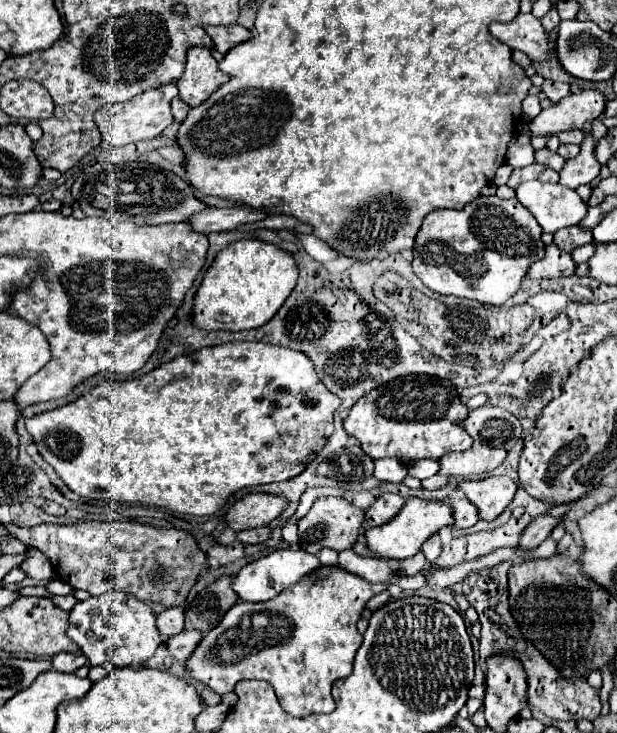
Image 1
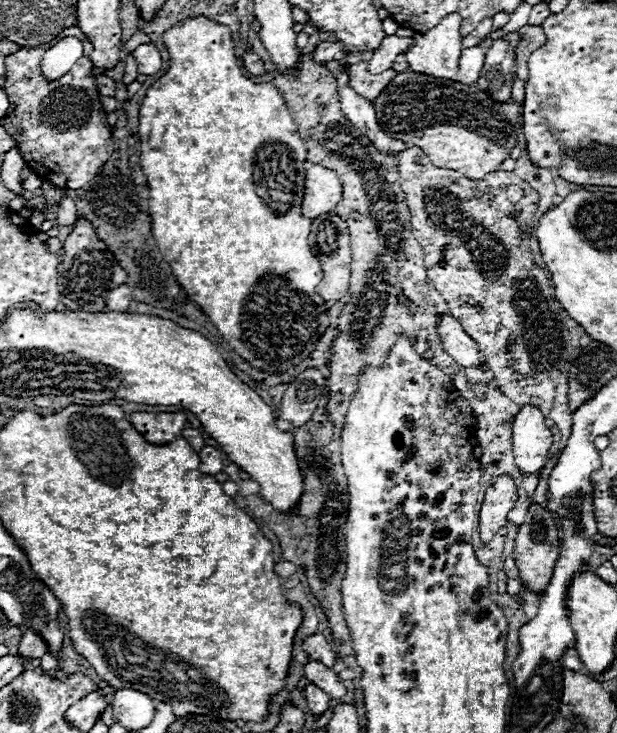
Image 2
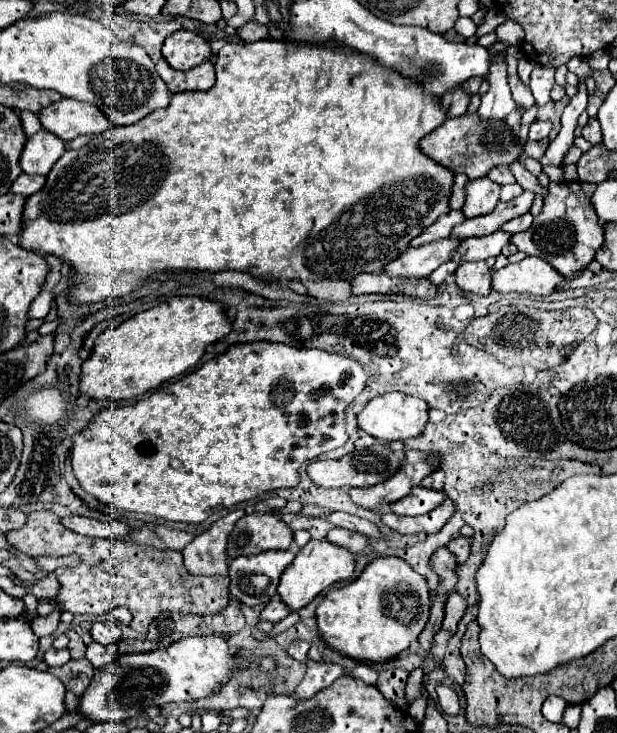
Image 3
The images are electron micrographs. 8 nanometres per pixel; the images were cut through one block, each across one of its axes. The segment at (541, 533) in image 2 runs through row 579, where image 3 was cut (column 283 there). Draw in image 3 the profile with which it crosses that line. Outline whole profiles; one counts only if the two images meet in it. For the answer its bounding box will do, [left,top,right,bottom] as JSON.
[228,512,294,558]

